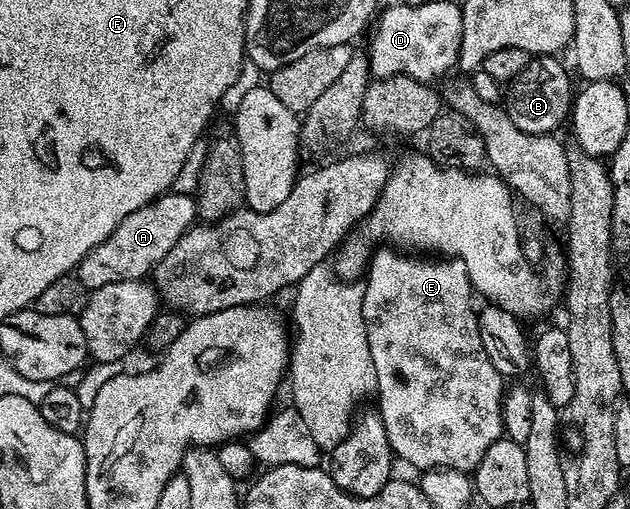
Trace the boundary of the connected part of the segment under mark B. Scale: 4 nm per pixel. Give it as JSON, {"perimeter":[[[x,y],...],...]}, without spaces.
{"perimeter":[[[552,55],[529,58],[526,69],[522,69],[522,73],[518,73],[518,77],[507,84],[508,96],[502,100],[502,106],[518,129],[535,135],[550,135],[559,132],[563,123],[565,126],[572,110],[574,86],[567,69],[558,60]]]}

